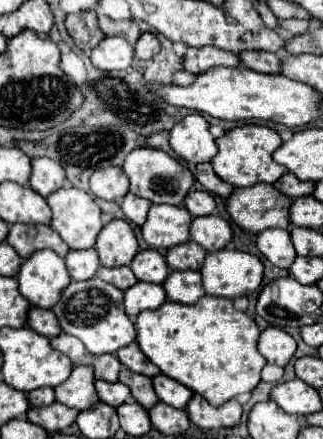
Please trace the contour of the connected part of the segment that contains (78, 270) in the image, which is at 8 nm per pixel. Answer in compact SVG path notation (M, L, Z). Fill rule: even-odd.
M95 248L69 250L69 254L65 256L65 264L67 264L67 270L73 280L89 280L95 276L97 268L101 266Z

